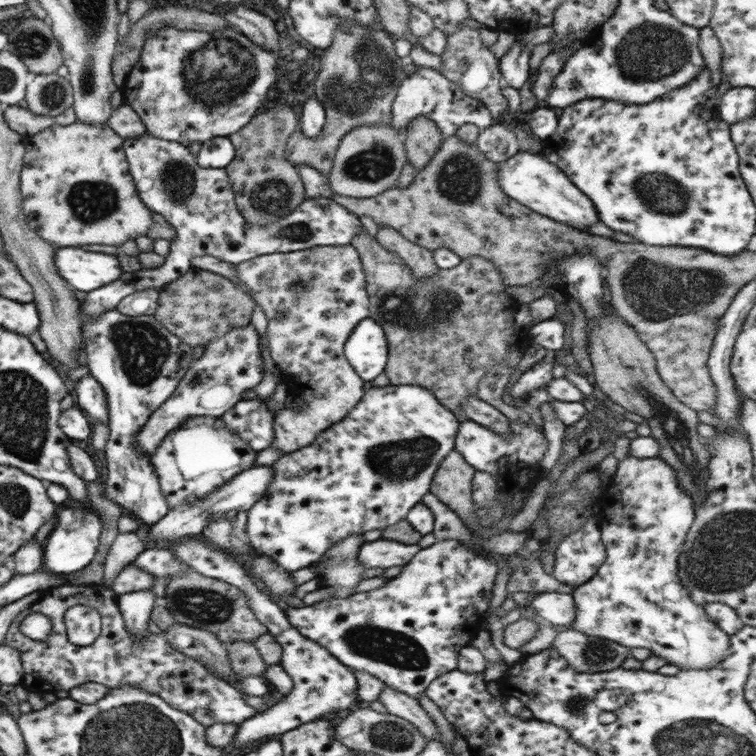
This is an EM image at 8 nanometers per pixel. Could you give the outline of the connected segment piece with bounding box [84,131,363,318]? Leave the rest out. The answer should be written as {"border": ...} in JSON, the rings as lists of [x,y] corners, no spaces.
{"border":[[[147,131],[142,136],[128,136],[124,139],[123,149],[140,199],[152,212],[164,216],[176,231],[176,236],[170,240],[170,254],[163,266],[144,269],[140,275],[124,272],[112,284],[87,292],[84,314],[88,318],[98,318],[104,314],[104,310],[116,309],[120,300],[132,292],[146,291],[152,287],[161,289],[188,271],[194,257],[212,255],[238,265],[256,259],[256,256],[319,246],[350,245],[352,238],[358,236],[363,228],[359,217],[344,208],[344,205],[320,197],[307,198],[288,216],[272,224],[248,224],[236,206],[234,191],[225,169],[200,168],[197,156],[190,152],[189,147],[180,142],[158,139]]]}

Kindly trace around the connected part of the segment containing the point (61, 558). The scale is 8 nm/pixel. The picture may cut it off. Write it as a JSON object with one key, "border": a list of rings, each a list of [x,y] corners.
{"border":[[[59,507],[57,510],[56,524],[50,533],[44,546],[43,563],[54,572],[54,574],[78,574],[82,572],[96,556],[101,538],[102,524],[96,513],[87,509],[70,509]]]}

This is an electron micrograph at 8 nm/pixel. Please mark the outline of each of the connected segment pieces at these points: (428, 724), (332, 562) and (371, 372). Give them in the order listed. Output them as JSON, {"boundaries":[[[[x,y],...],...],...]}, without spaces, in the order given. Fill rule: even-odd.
{"boundaries":[[[[386,685],[380,693],[379,700],[390,714],[414,725],[428,742],[440,740],[441,734],[438,727],[417,699]]],[[[348,536],[339,544],[330,547],[318,562],[312,564],[324,569],[320,576],[316,576],[324,580],[318,588],[333,587],[336,589],[336,597],[350,596],[349,590],[363,579],[362,572],[366,569],[360,566],[359,558],[360,547],[363,544],[362,536]]],[[[370,317],[360,320],[344,342],[344,355],[362,380],[380,376],[388,364],[387,336],[382,326]]]]}

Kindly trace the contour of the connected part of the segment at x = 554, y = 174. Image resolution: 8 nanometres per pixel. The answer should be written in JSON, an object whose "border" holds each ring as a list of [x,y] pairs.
{"border":[[[519,150],[510,159],[500,163],[498,180],[504,194],[556,222],[584,230],[600,220],[592,200],[568,178],[563,170],[542,155]]]}

